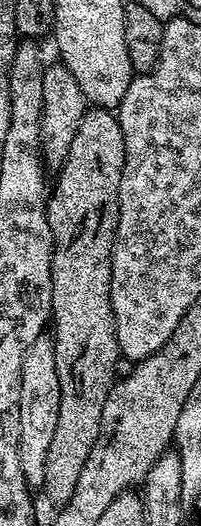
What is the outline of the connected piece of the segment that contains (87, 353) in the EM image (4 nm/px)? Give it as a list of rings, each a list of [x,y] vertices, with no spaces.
[[[89,109],[85,120],[71,141],[67,161],[56,172],[57,184],[52,184],[45,212],[49,228],[53,234],[53,260],[51,261],[51,338],[55,353],[55,371],[59,373],[59,415],[51,449],[47,452],[46,479],[43,493],[60,509],[71,501],[79,473],[87,461],[95,441],[99,437],[99,425],[103,421],[103,405],[113,384],[119,378],[117,359],[122,358],[121,347],[117,343],[115,313],[111,305],[111,261],[113,242],[117,236],[119,221],[119,181],[123,177],[125,164],[125,142],[123,129],[116,114],[109,109]]]

